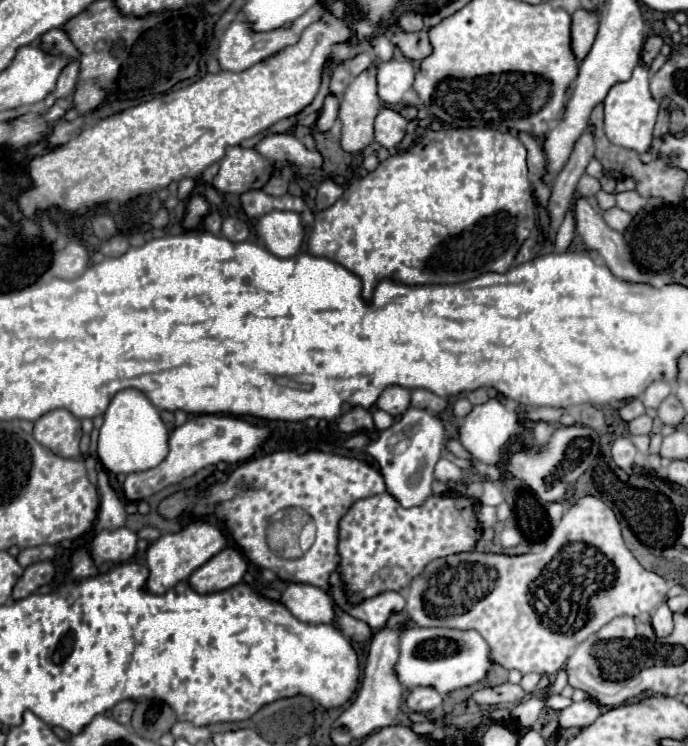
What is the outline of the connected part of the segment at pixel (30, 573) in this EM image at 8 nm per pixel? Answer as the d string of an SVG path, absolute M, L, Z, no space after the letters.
M38 562L24 570L22 578L16 582L12 598L20 600L34 594L42 584L48 584L54 578L54 566L50 562Z

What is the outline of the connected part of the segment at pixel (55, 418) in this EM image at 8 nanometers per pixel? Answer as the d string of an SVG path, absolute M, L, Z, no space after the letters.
M52 410L44 414L38 422L34 422L32 436L44 448L62 458L80 456L80 438L82 438L80 420L72 416L68 410Z

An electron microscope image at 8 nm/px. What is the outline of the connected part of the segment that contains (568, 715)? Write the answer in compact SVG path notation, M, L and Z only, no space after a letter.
M586 698L582 702L574 702L568 708L560 710L558 712L558 724L562 728L572 728L572 726L584 728L584 726L590 726L600 714L602 714L600 706L592 698Z

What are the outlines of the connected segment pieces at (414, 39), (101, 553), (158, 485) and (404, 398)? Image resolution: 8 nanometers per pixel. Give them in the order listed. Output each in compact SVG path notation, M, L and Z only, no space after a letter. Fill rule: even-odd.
M398 24L392 26L390 40L400 46L400 50L406 54L408 60L424 60L432 54L432 44L428 40L428 34L406 34Z
M128 528L118 530L102 530L96 534L90 546L90 556L96 566L102 562L122 562L130 560L136 552L138 536Z
M202 414L190 418L186 424L178 426L172 430L170 438L168 438L168 446L170 452L168 456L152 470L148 472L140 472L140 474L128 474L122 490L124 490L124 498L128 502L140 502L172 484L180 484L182 480L190 478L192 474L196 474L198 470L210 466L210 464L218 464L218 462L228 462L228 464L236 464L242 462L246 458L250 458L270 436L268 428L258 428L252 426L240 417L224 414Z
M388 386L380 394L376 406L380 410L388 412L390 416L398 418L398 416L402 416L410 408L410 390L408 388L402 388L402 386Z

